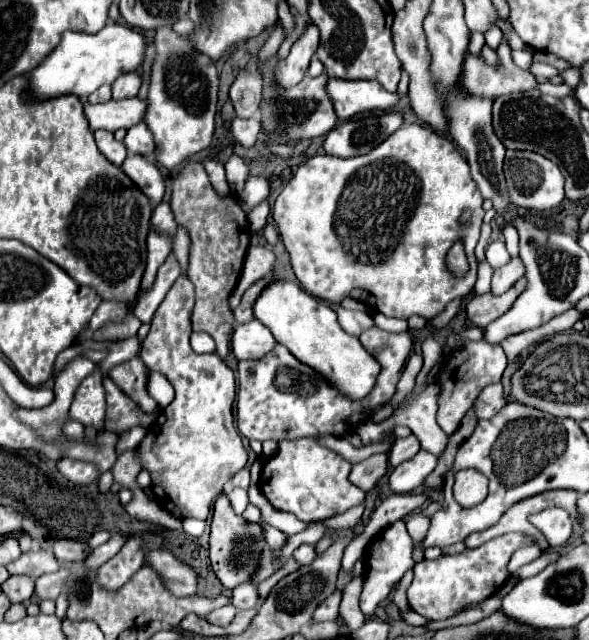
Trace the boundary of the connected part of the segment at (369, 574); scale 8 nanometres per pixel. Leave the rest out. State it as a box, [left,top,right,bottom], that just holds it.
[359,521,415,617]

